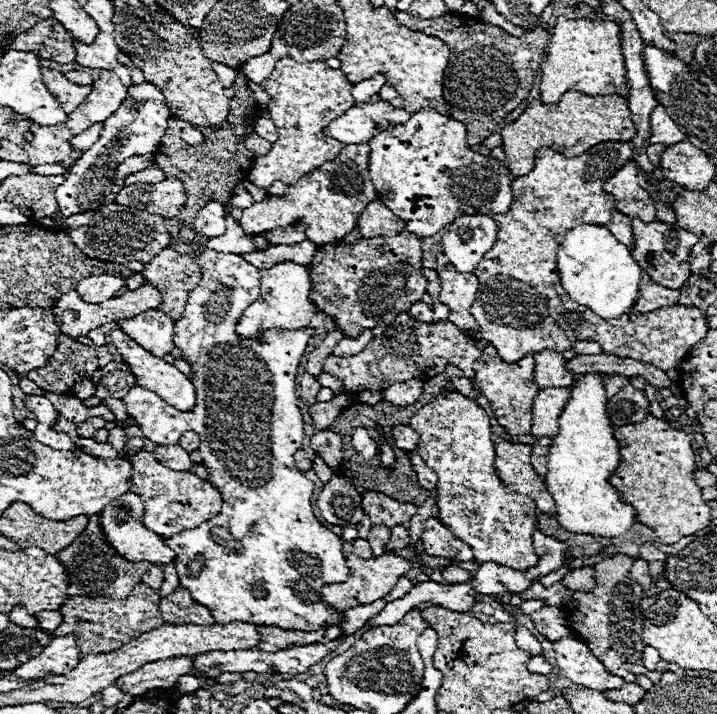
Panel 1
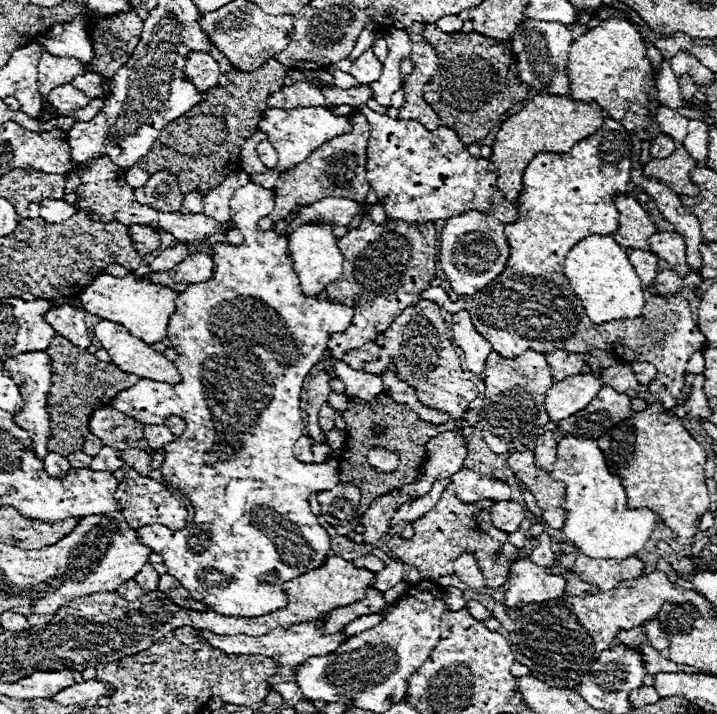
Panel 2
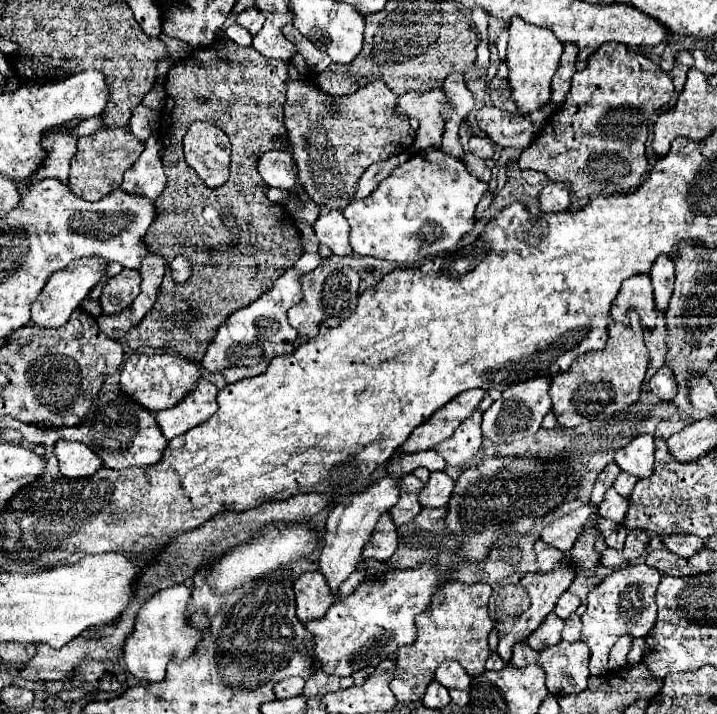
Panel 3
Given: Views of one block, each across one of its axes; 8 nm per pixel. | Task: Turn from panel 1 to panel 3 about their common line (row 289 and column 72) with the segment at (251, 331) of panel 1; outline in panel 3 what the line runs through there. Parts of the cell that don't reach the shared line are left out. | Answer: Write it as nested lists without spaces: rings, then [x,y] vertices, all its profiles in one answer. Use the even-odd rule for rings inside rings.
[[[82,258],[82,260],[74,260],[70,262],[64,270],[58,270],[50,276],[50,280],[46,282],[46,286],[42,288],[40,296],[36,298],[36,302],[32,304],[32,318],[30,322],[38,328],[60,328],[66,324],[66,320],[70,318],[70,314],[82,304],[82,300],[88,296],[88,292],[102,280],[104,276],[104,268],[106,268],[106,260],[98,260],[98,258]]]

